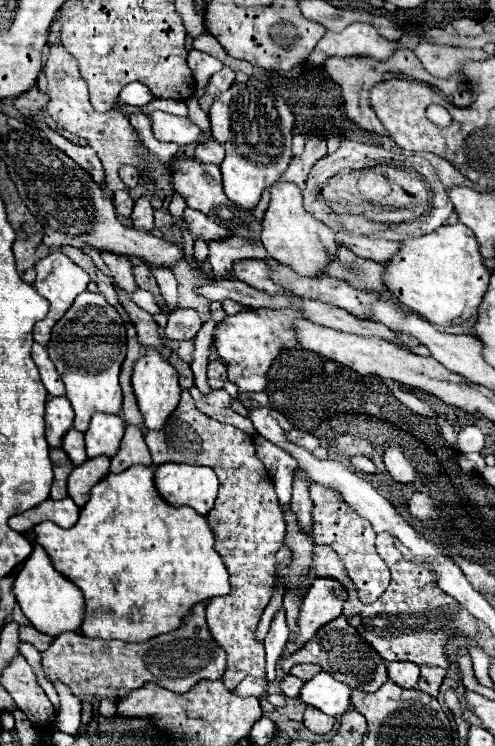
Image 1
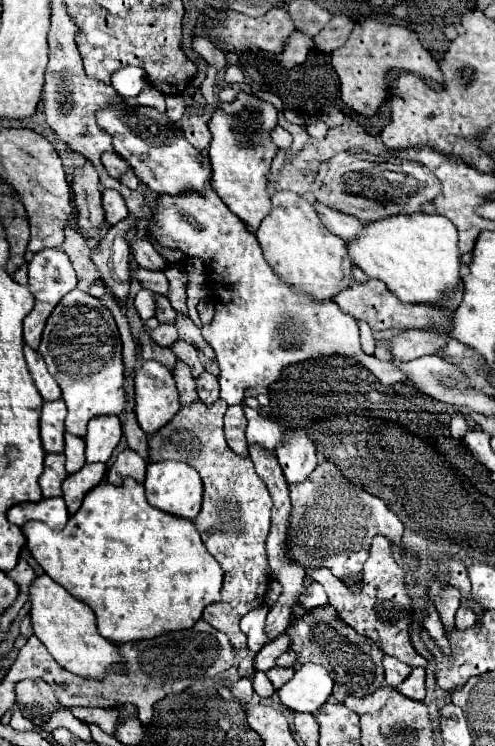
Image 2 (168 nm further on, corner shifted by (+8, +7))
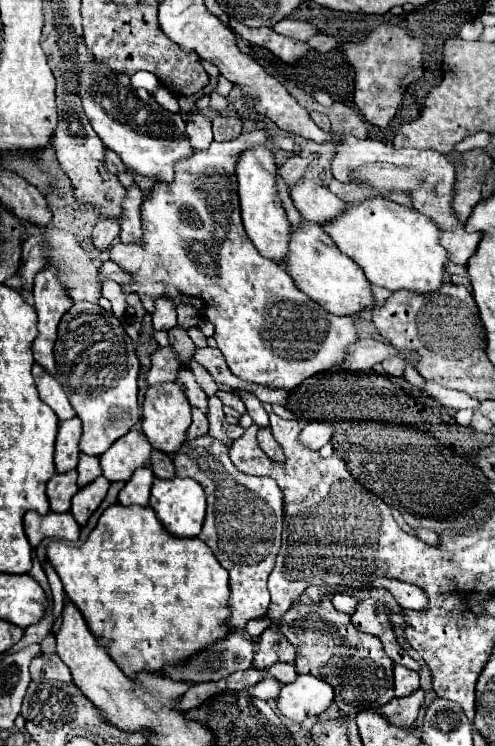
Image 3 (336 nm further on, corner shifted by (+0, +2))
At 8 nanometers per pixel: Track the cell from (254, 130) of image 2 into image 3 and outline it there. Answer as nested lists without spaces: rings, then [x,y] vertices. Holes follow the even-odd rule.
[[[265,148],[247,150],[237,162],[237,180],[239,180],[239,200],[241,200],[241,216],[247,230],[247,236],[255,244],[261,256],[281,264],[289,250],[289,236],[291,224],[285,216],[281,200],[277,198],[275,190],[275,170],[277,164],[273,162],[273,154]]]

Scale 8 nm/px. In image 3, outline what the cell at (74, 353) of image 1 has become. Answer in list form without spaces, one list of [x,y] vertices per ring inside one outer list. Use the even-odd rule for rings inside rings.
[[[77,302],[59,322],[55,362],[55,378],[83,422],[81,452],[87,456],[101,456],[141,418],[137,404],[139,360],[135,356],[135,344],[127,338],[121,322],[111,312],[91,302]]]

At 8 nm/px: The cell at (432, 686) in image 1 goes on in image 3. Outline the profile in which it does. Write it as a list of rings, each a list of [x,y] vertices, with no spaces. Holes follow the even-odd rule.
[[[423,690],[413,692],[411,696],[405,698],[393,698],[391,702],[387,702],[379,712],[393,724],[399,728],[411,728],[417,722],[421,704],[423,704]]]

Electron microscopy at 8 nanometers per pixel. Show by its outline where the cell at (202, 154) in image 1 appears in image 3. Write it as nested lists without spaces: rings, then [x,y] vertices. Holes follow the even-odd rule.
[[[191,112],[187,118],[187,136],[193,148],[205,150],[213,142],[211,134],[211,120],[201,112]]]

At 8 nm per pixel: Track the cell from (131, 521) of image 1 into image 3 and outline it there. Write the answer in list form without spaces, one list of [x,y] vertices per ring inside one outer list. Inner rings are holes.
[[[115,504],[107,508],[81,548],[69,548],[53,540],[47,548],[47,558],[97,642],[105,646],[107,654],[113,654],[113,660],[129,678],[135,678],[139,672],[161,672],[167,666],[179,666],[179,662],[199,654],[203,646],[211,646],[211,642],[229,634],[227,570],[203,540],[167,534],[149,506]]]

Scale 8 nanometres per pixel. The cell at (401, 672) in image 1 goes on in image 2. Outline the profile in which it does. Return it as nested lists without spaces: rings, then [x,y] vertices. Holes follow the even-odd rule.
[[[389,655],[383,657],[383,667],[385,667],[385,683],[391,687],[397,687],[411,673],[411,667],[407,663],[401,663],[399,659],[393,659]]]

